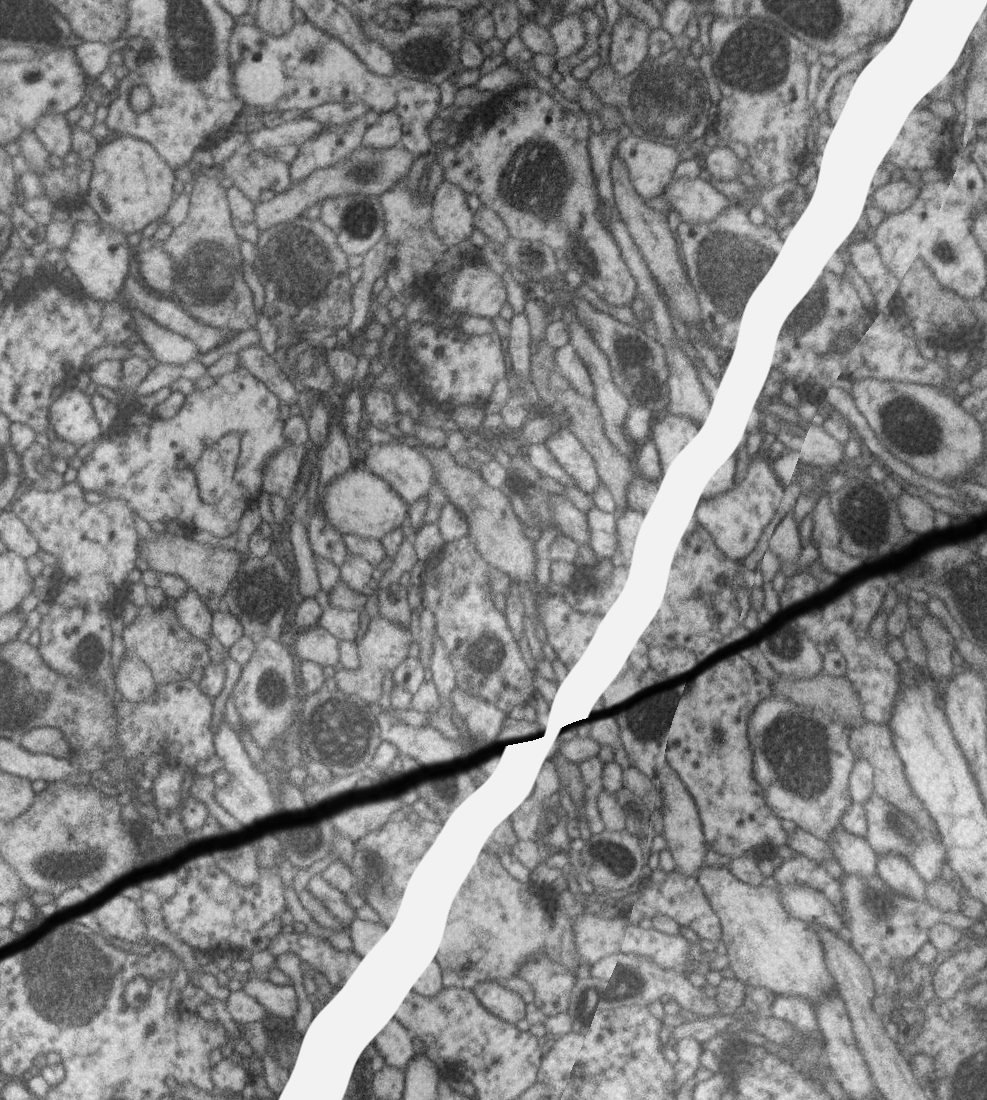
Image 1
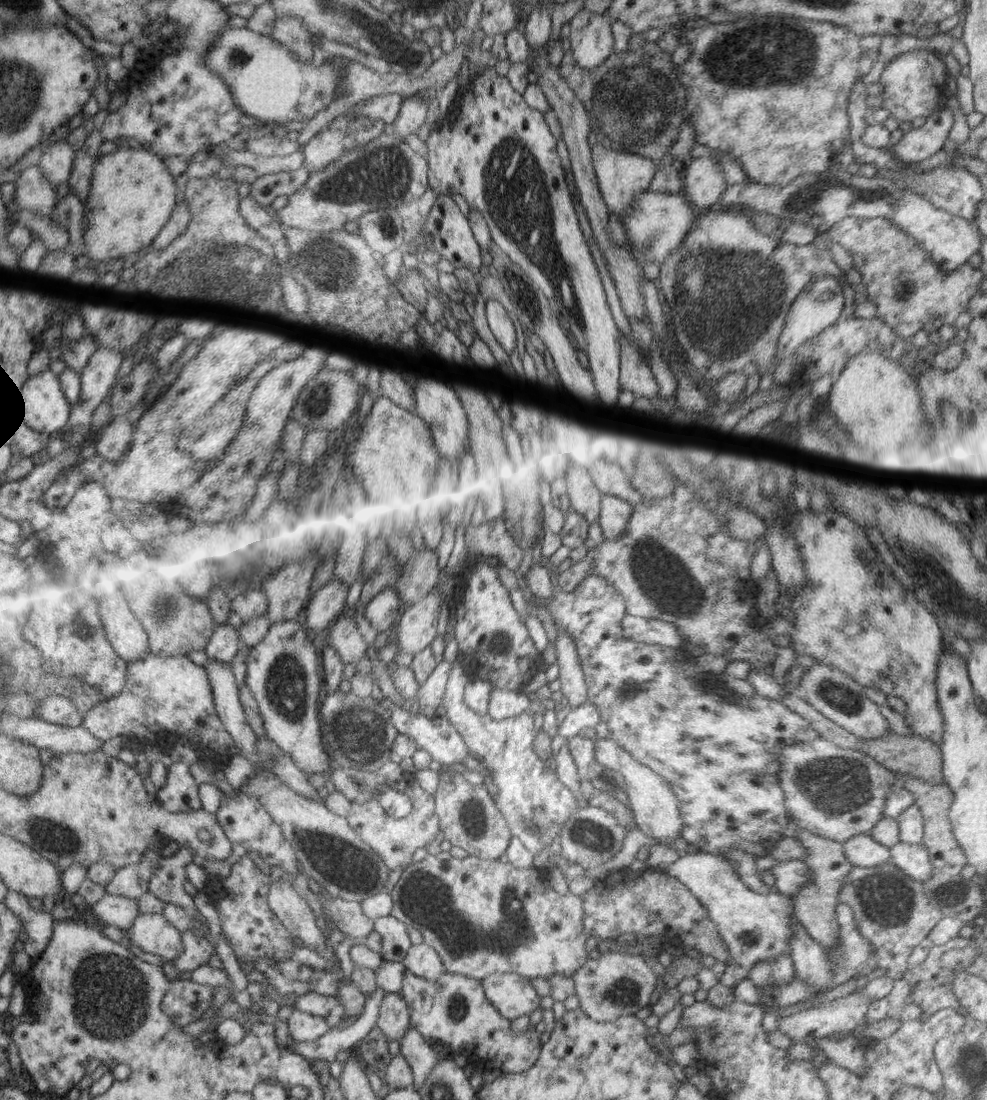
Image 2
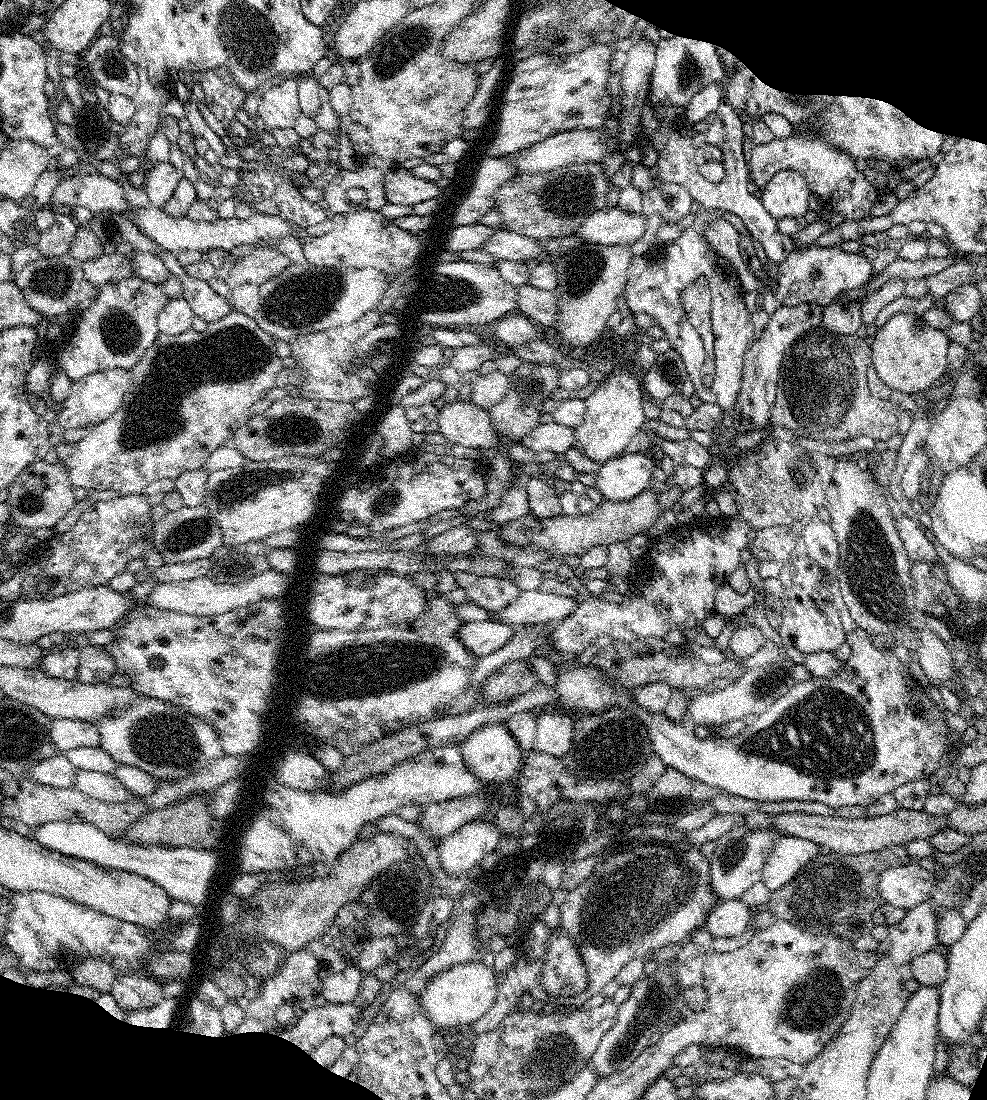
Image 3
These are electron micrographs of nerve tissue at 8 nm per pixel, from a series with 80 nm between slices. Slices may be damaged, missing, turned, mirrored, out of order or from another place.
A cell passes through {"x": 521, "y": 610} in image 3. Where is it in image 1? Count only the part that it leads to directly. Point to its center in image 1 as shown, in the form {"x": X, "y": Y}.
{"x": 574, "y": 523}

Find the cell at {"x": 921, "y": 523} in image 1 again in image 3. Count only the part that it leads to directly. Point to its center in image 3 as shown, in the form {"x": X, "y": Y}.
{"x": 374, "y": 951}

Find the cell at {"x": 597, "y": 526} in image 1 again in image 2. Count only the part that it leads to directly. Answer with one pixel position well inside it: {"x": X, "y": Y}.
{"x": 614, "y": 517}

